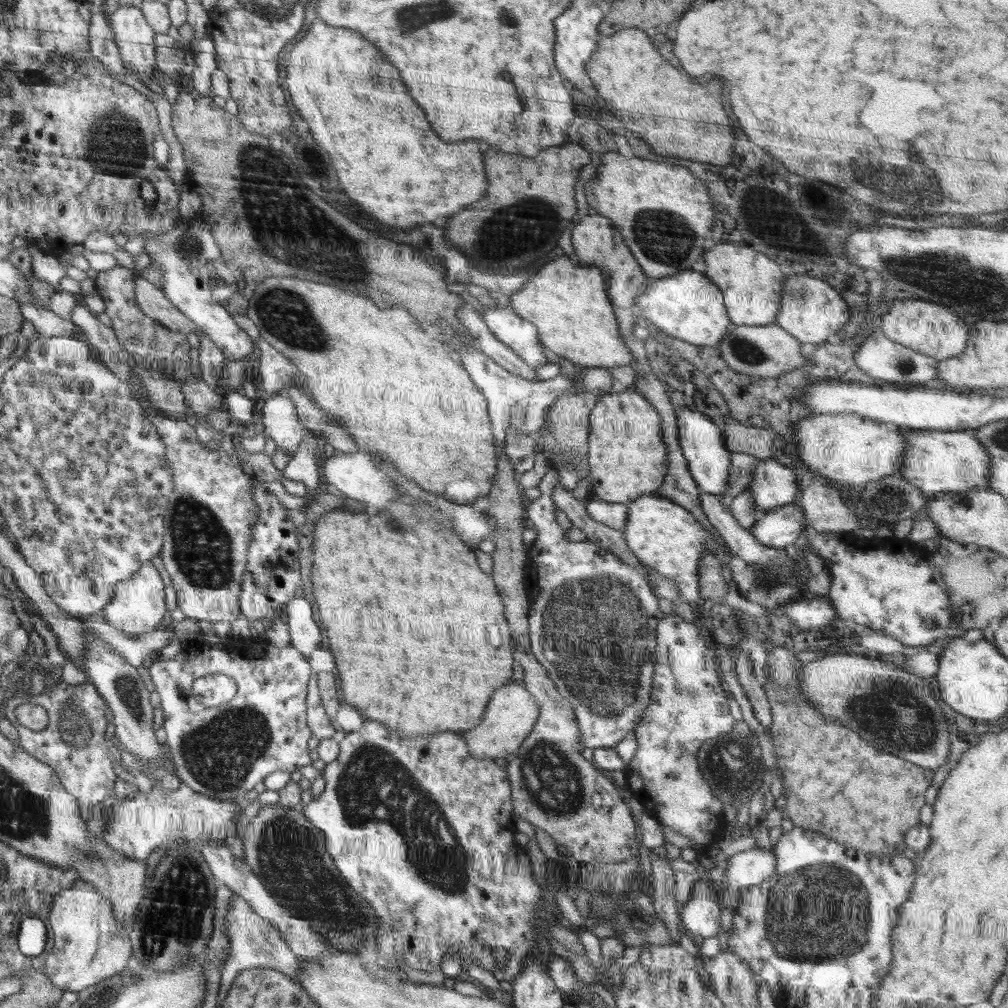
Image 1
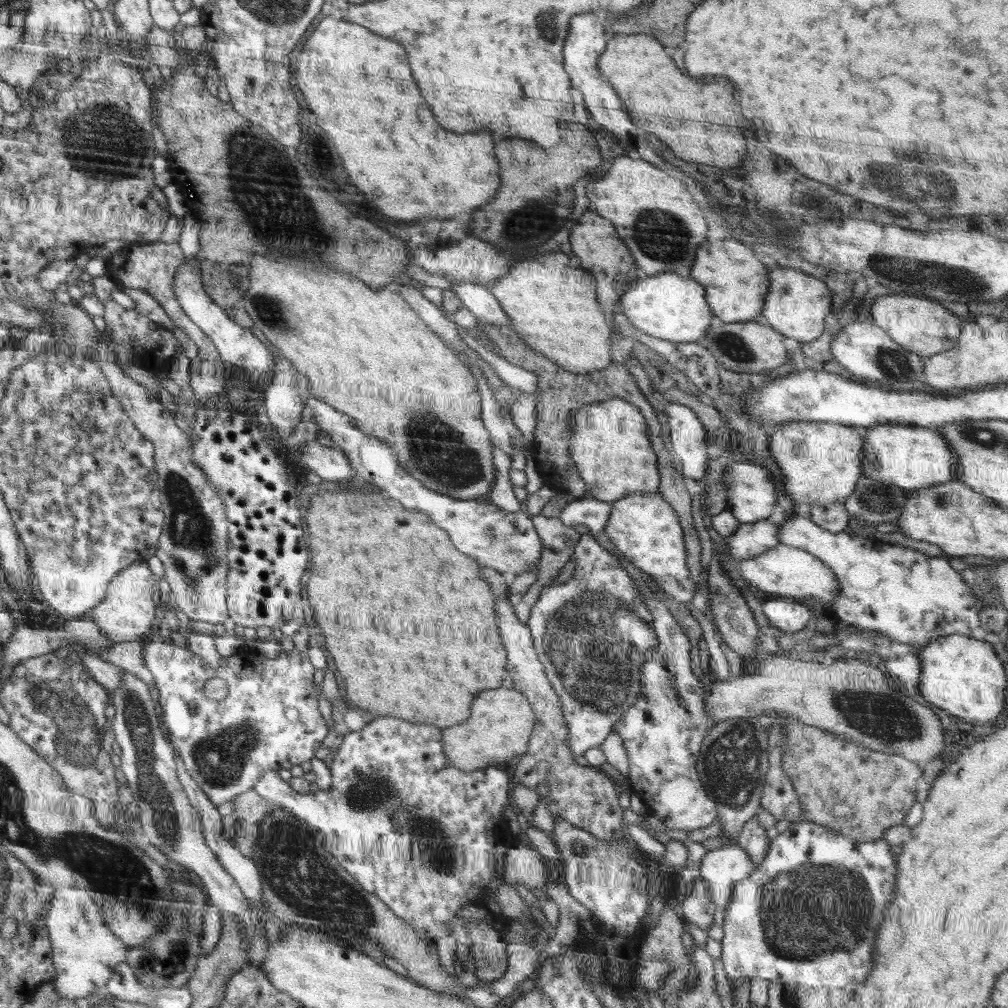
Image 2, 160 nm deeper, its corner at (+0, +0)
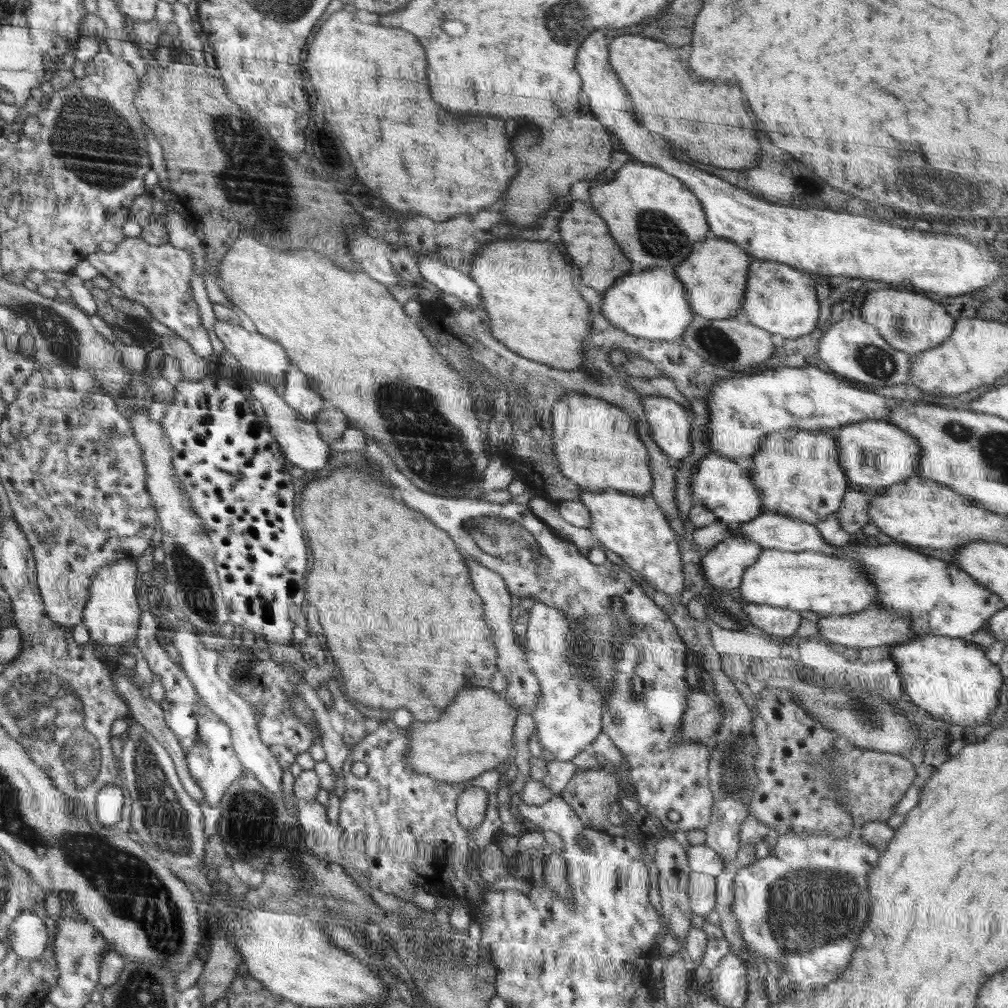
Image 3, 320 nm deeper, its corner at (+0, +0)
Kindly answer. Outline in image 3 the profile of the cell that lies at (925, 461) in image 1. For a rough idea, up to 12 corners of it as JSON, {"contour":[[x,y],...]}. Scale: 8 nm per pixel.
{"contour":[[899,426],[839,427],[849,488],[873,497],[919,476],[921,448]]}

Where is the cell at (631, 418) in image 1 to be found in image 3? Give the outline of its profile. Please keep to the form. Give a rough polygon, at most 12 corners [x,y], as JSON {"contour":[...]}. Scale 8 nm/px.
{"contour":[[580,393],[553,404],[553,453],[582,490],[641,496],[636,418]]}

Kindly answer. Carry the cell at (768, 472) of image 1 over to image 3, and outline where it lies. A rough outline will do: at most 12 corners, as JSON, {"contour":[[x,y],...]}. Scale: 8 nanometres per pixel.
{"contour":[[703,456],[691,497],[732,530],[763,513],[736,461]]}

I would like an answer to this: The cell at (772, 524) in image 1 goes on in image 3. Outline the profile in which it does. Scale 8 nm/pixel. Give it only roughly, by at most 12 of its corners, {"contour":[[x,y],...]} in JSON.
{"contour":[[728,535],[701,558],[714,591],[741,586],[763,550]]}

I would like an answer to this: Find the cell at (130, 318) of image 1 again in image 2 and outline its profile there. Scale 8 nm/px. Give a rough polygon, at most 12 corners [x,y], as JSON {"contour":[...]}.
{"contour":[[109,275],[93,277],[104,305],[104,333],[130,348],[137,363],[168,373],[183,351],[172,330],[116,303],[125,289]]}

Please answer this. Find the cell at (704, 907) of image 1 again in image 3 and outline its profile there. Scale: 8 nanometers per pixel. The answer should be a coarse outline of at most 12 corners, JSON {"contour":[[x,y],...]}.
{"contour":[[691,871],[692,912],[706,918],[715,910],[715,878]]}

